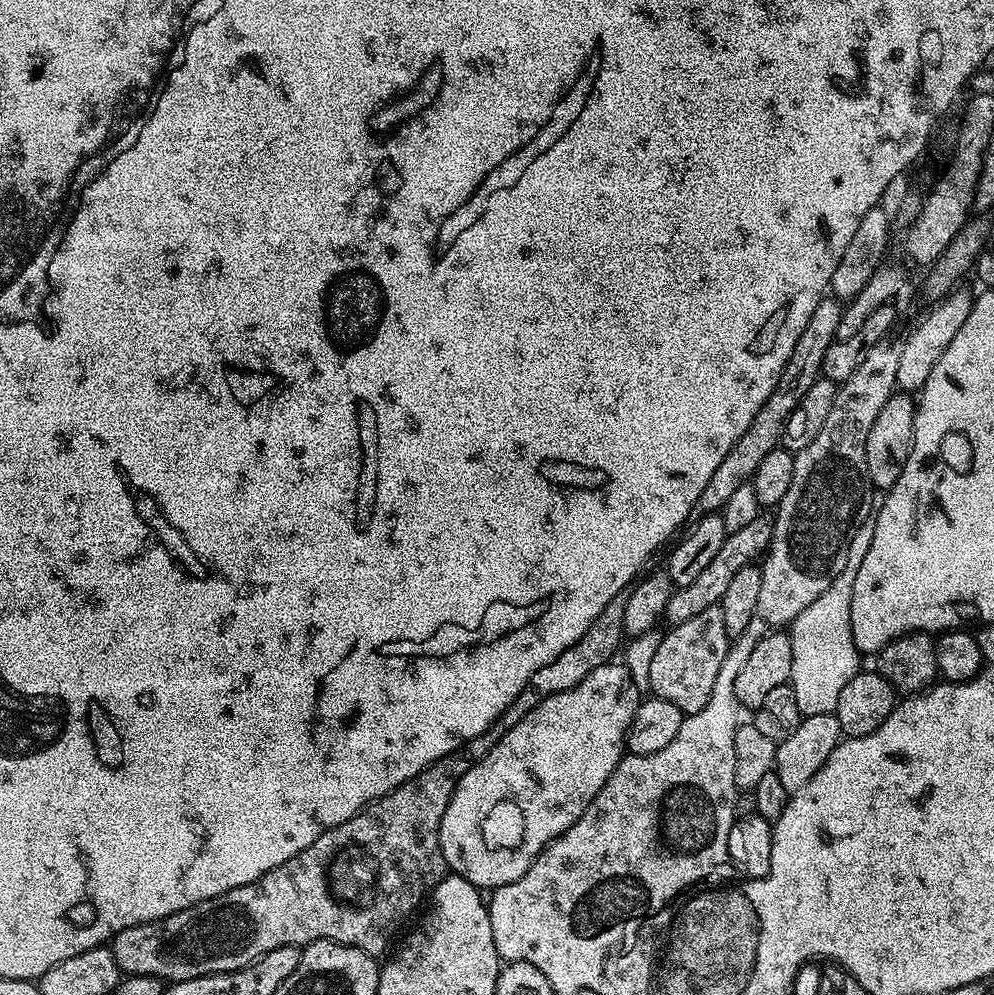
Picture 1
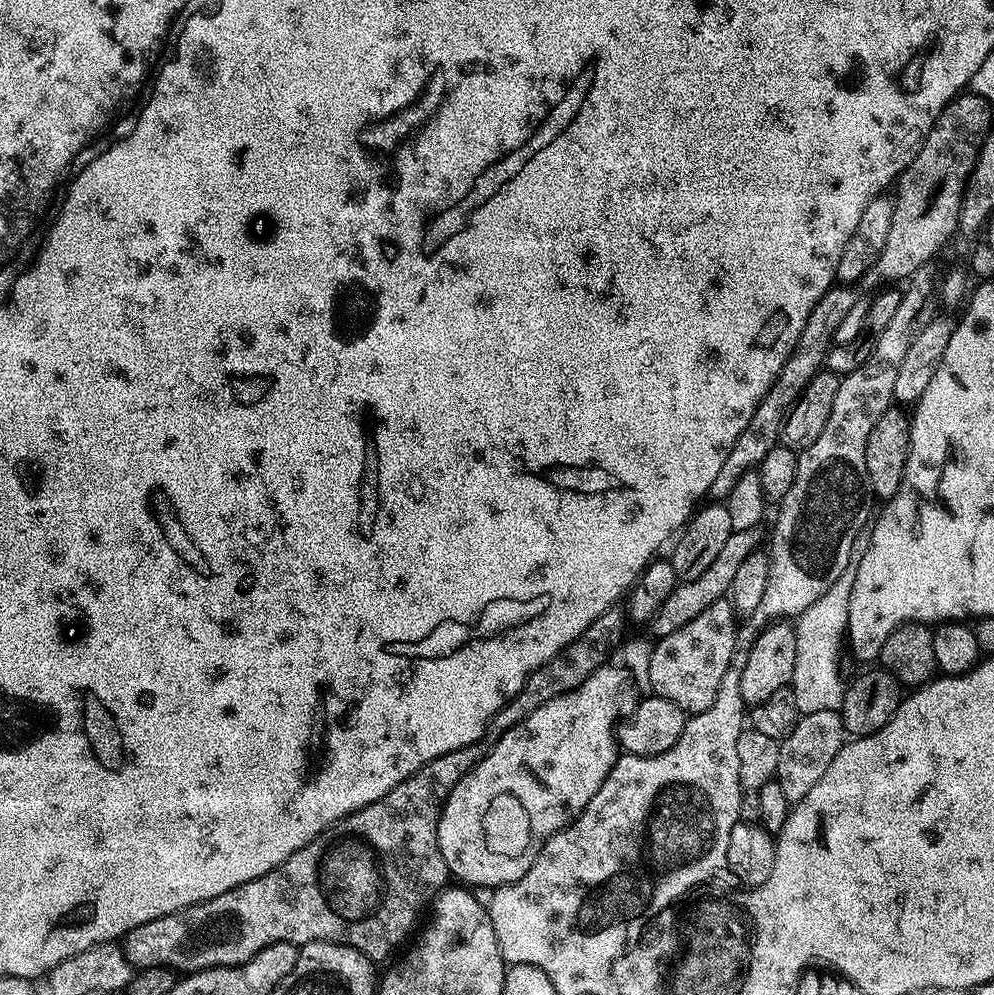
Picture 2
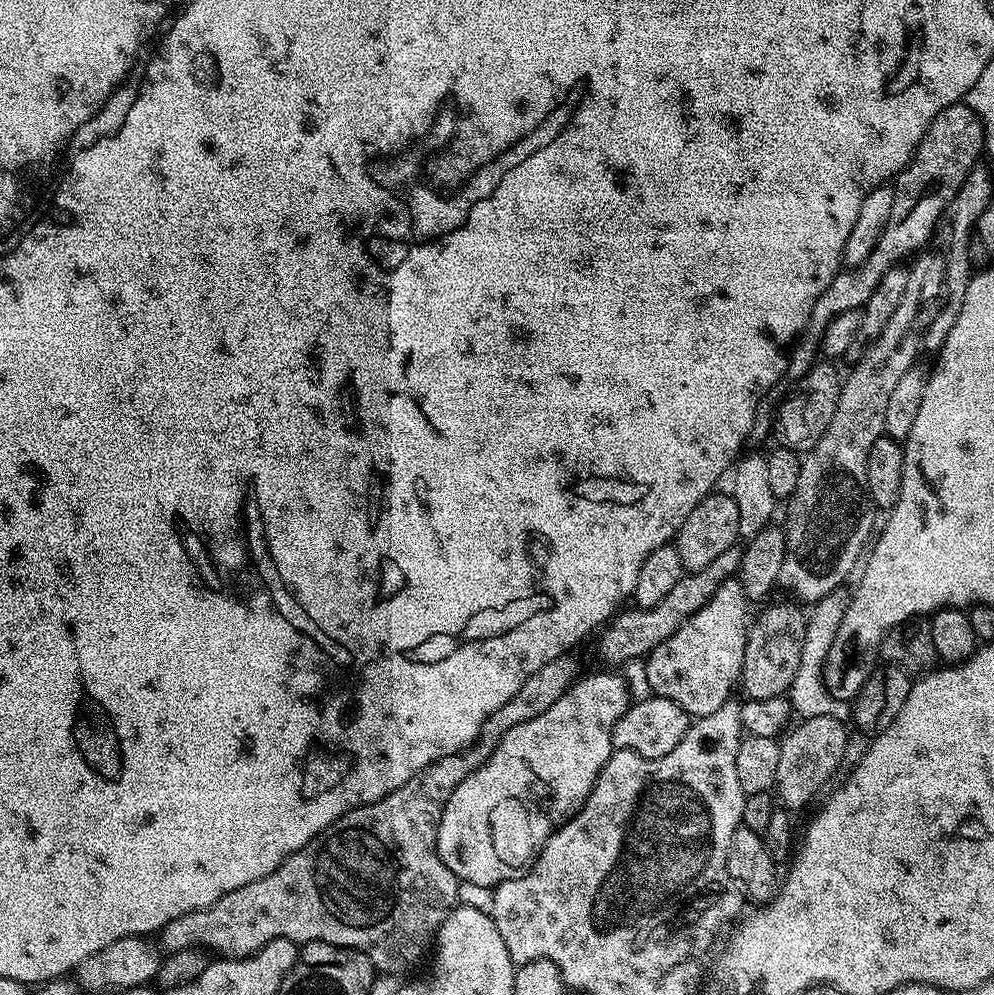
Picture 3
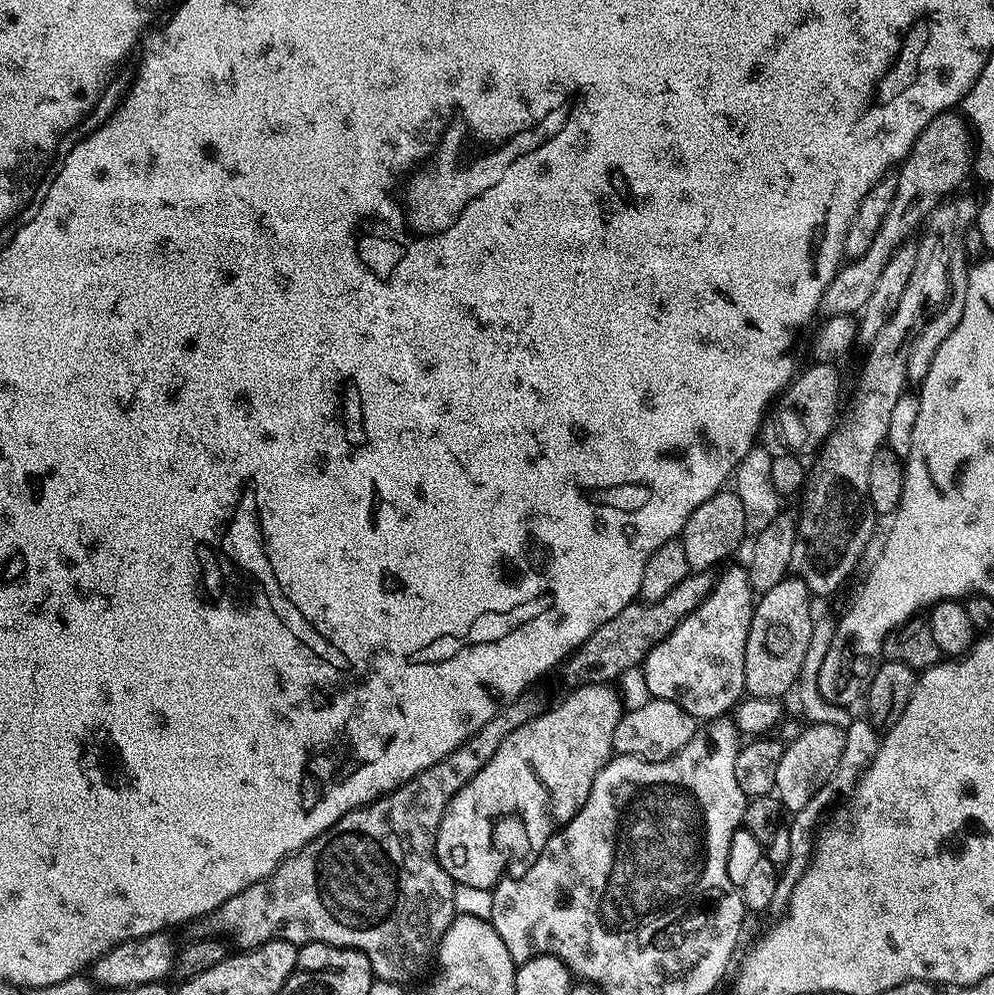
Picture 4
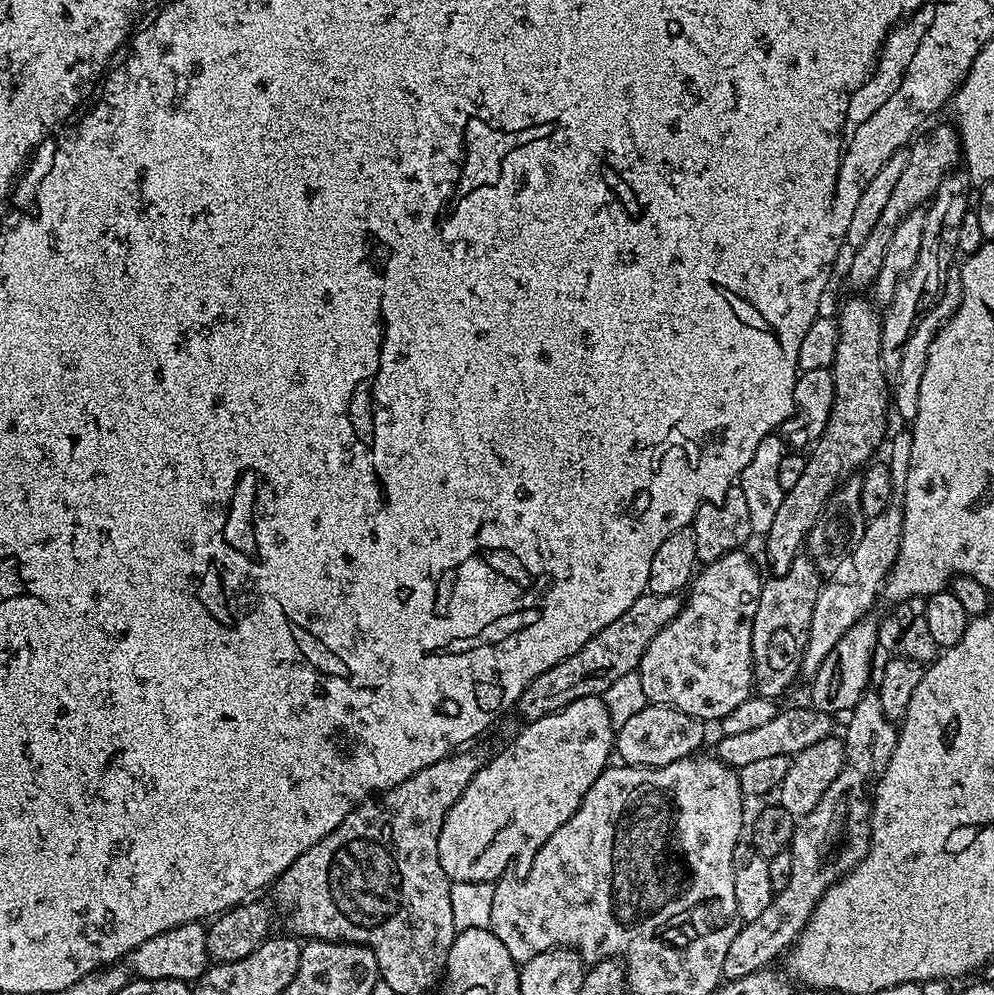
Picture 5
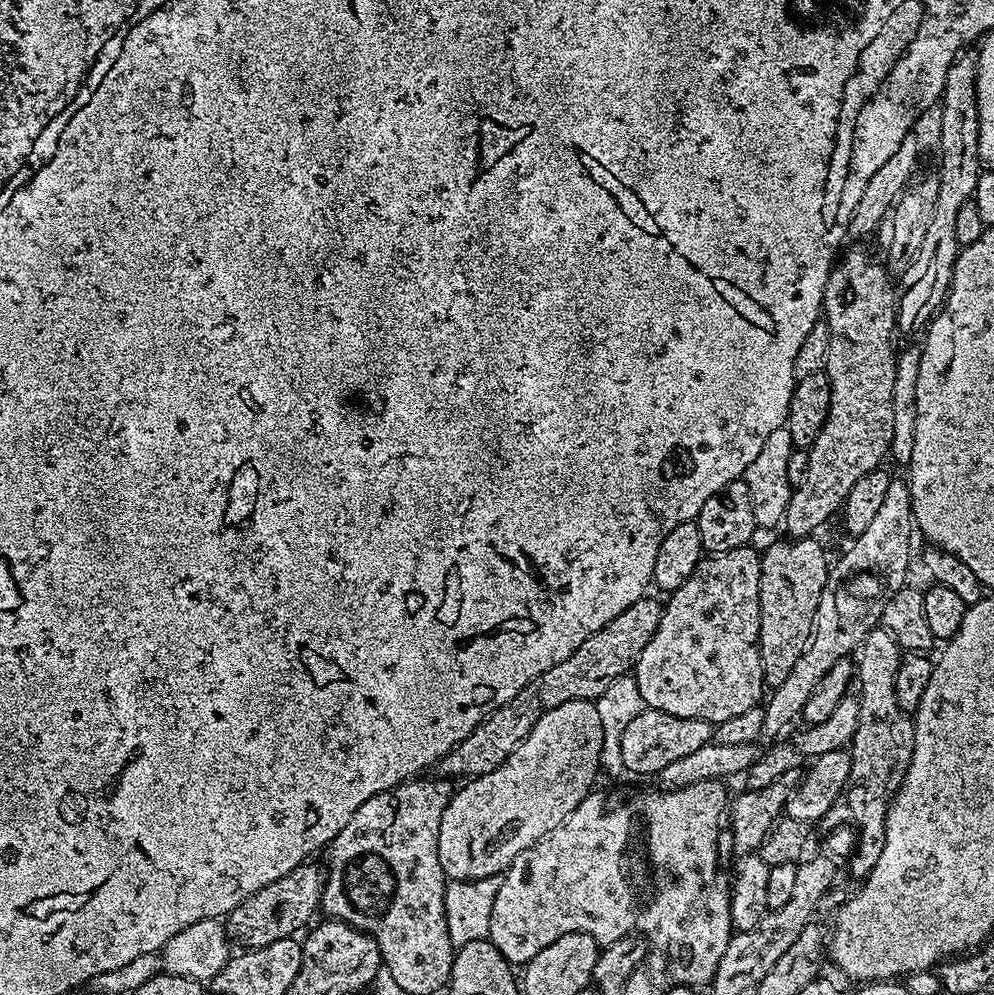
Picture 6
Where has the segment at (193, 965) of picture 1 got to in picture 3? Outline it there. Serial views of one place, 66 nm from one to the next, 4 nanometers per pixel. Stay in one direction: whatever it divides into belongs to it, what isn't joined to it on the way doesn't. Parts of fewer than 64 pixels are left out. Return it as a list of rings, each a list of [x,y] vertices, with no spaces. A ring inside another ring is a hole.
[[[565,654],[542,666],[542,670],[534,670],[534,674],[522,682],[522,690],[518,690],[506,706],[498,706],[498,710],[486,718],[479,736],[470,747],[430,762],[430,766],[418,770],[410,782],[398,786],[398,790],[386,794],[386,798],[373,804],[363,804],[340,816],[313,840],[306,842],[302,850],[285,858],[273,872],[266,874],[266,878],[258,878],[258,882],[246,882],[246,886],[230,890],[230,894],[218,898],[218,902],[209,908],[174,918],[160,929],[159,947],[165,953],[199,948],[220,958],[235,958],[249,956],[272,940],[286,938],[293,940],[297,946],[326,942],[337,944],[340,948],[352,948],[366,954],[373,969],[380,974],[401,974],[407,968],[414,967],[423,958],[428,943],[430,948],[435,941],[436,933],[448,913],[458,904],[456,875],[442,862],[436,845],[442,810],[446,810],[450,794],[454,794],[458,785],[470,778],[478,766],[488,761],[508,731],[514,730],[514,726],[522,726],[522,722],[530,722],[530,718],[538,718],[538,714],[546,714],[546,710],[550,710],[550,706],[554,706],[554,702],[558,702],[558,698],[572,688],[582,672],[574,657]]]

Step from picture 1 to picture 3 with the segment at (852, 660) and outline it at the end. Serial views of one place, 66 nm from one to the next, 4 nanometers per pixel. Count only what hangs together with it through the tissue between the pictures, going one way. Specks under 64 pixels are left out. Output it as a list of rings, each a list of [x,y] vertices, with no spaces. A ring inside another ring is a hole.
[[[847,587],[836,588],[822,599],[815,601],[807,613],[808,625],[806,638],[802,642],[802,662],[798,662],[798,674],[794,674],[794,682],[790,689],[792,711],[797,717],[838,718],[847,721],[850,716],[850,704],[847,700],[839,700],[831,696],[824,685],[824,663],[826,654],[830,654],[830,646],[834,646],[834,634],[838,634],[838,626],[842,626],[842,618],[848,609],[850,592]]]

